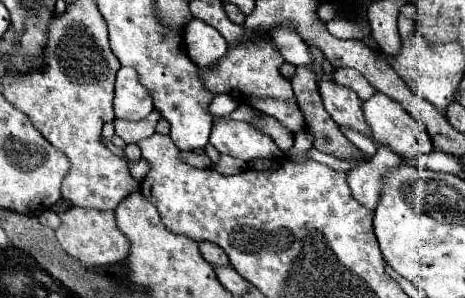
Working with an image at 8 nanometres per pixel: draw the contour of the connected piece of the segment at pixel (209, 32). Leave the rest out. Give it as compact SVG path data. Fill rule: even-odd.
M193 18L186 26L186 48L190 52L192 62L200 66L214 64L218 56L222 56L228 48L224 36L202 20Z

